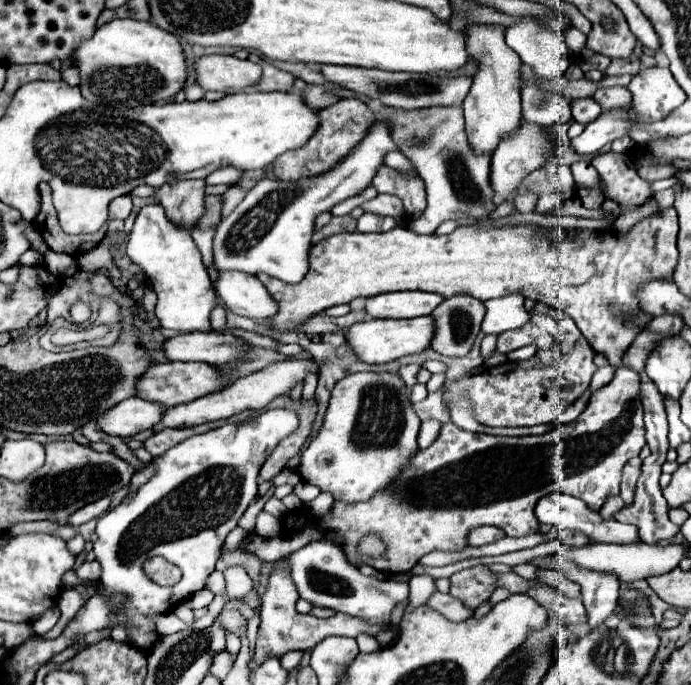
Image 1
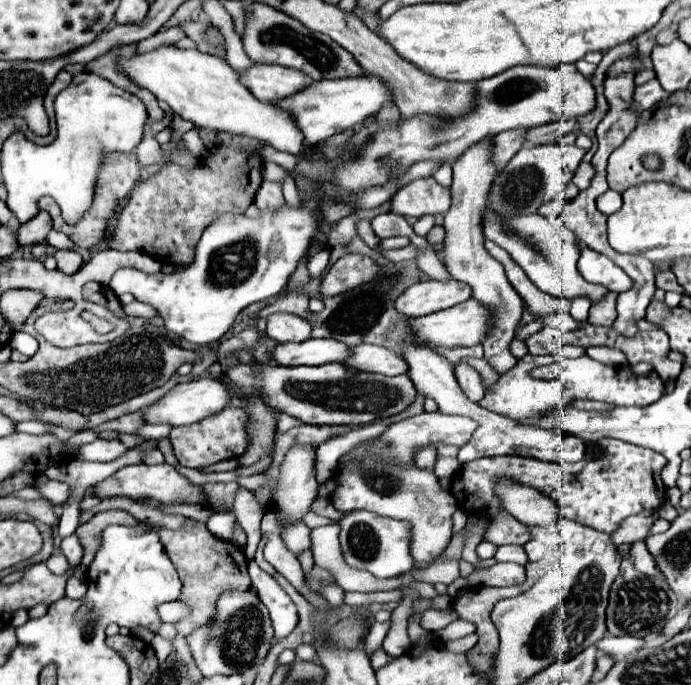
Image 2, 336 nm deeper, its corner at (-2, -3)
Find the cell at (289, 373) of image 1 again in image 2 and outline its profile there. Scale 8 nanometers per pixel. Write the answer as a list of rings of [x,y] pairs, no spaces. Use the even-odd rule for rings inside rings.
[[[355,345],[349,351],[351,355],[341,361],[347,369],[367,371],[367,373],[381,373],[381,375],[401,375],[407,373],[407,363],[403,357],[395,355],[387,347],[379,345]]]

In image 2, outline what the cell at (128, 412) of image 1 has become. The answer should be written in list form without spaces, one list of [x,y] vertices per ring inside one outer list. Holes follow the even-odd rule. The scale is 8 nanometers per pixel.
[[[201,377],[201,379],[193,379],[189,383],[179,383],[173,389],[169,389],[161,399],[157,399],[155,403],[151,403],[145,411],[143,411],[143,419],[149,425],[171,425],[171,427],[179,427],[179,425],[191,425],[199,419],[205,419],[209,415],[219,413],[219,409],[225,409],[231,401],[231,391],[227,387],[223,387],[223,383],[219,379],[211,379],[211,377]]]

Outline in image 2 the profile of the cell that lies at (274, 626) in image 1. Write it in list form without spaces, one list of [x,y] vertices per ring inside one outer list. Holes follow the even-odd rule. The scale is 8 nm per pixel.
[[[295,447],[289,449],[279,475],[275,493],[277,509],[287,523],[299,523],[317,499],[319,483],[315,481],[315,449]]]

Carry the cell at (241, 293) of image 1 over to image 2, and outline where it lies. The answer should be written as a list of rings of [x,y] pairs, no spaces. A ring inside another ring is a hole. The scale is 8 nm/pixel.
[[[271,313],[267,317],[267,335],[279,343],[307,341],[309,333],[311,333],[309,323],[293,313]]]

